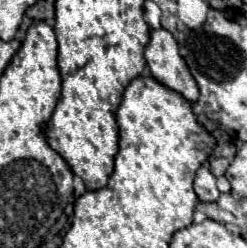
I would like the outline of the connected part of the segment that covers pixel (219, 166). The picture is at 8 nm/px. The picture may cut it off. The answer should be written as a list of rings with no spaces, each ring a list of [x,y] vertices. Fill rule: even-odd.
[[[211,157],[209,163],[207,163],[207,167],[209,167],[209,171],[215,177],[223,177],[225,171],[227,171],[227,167],[229,167],[229,159],[215,159],[215,157]]]

